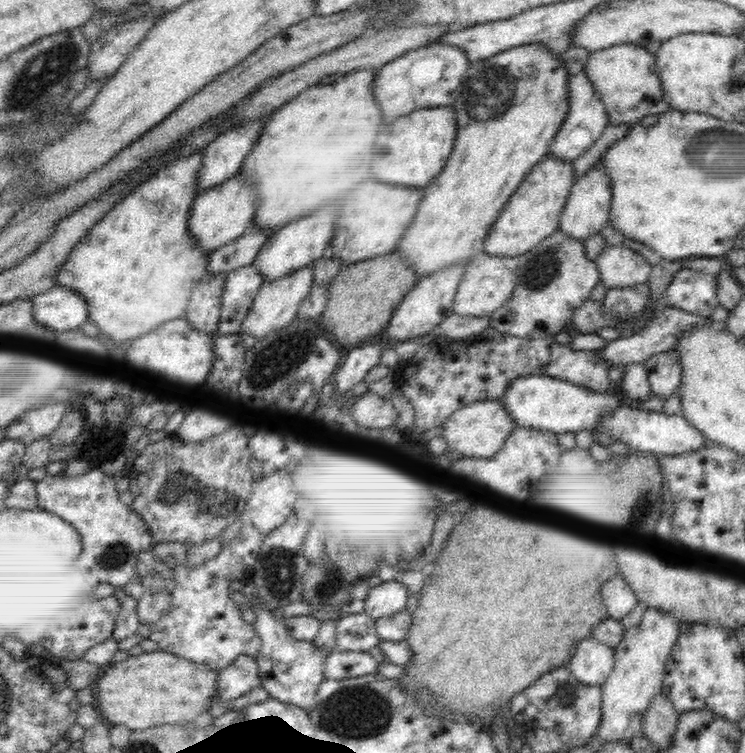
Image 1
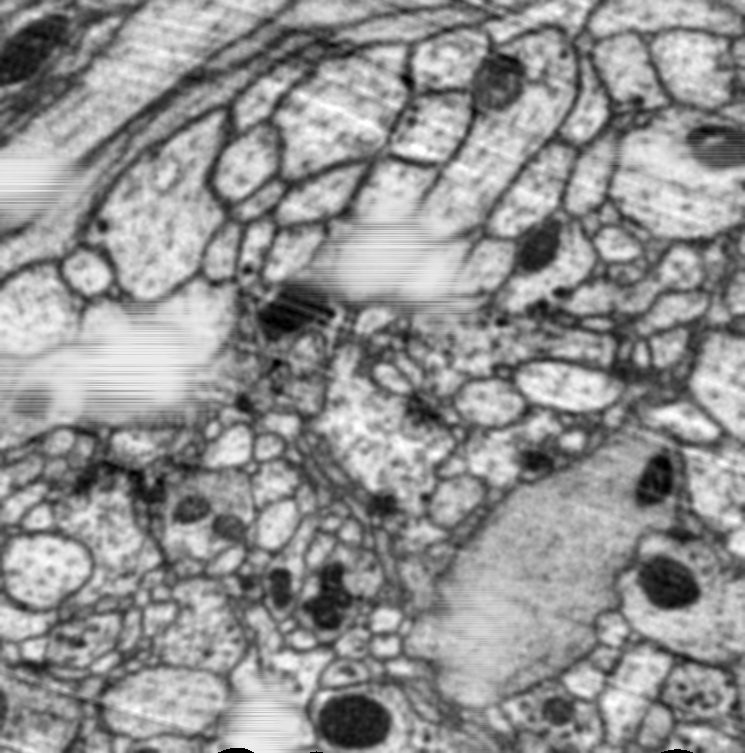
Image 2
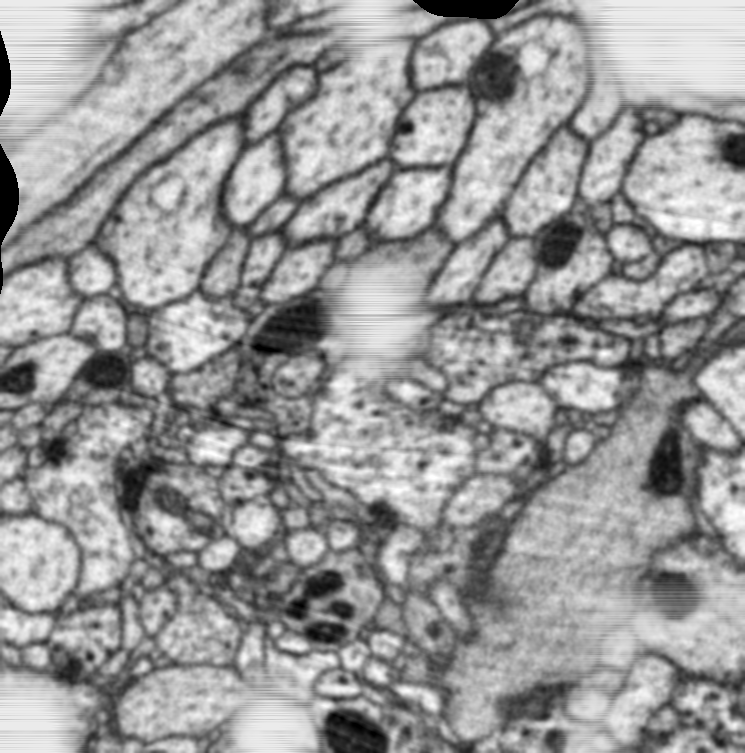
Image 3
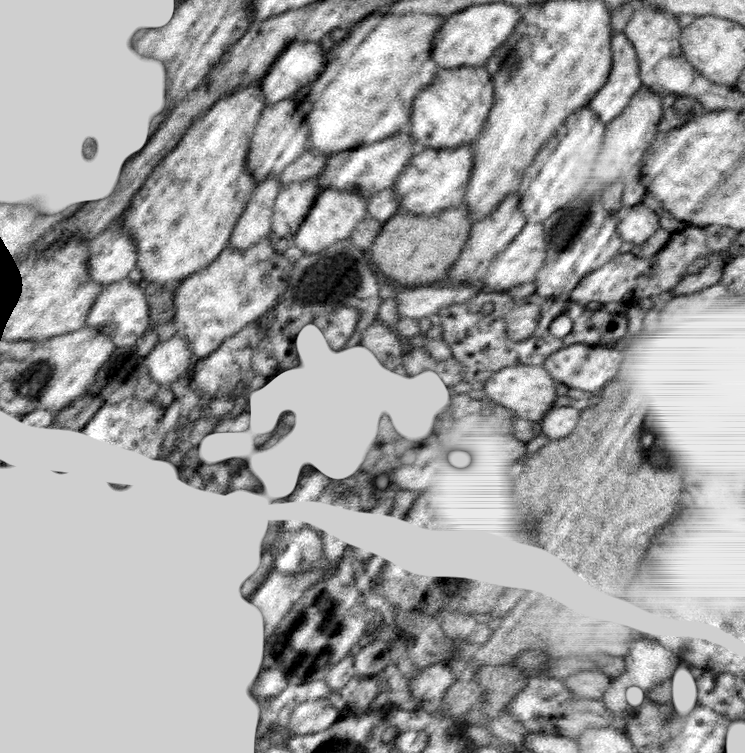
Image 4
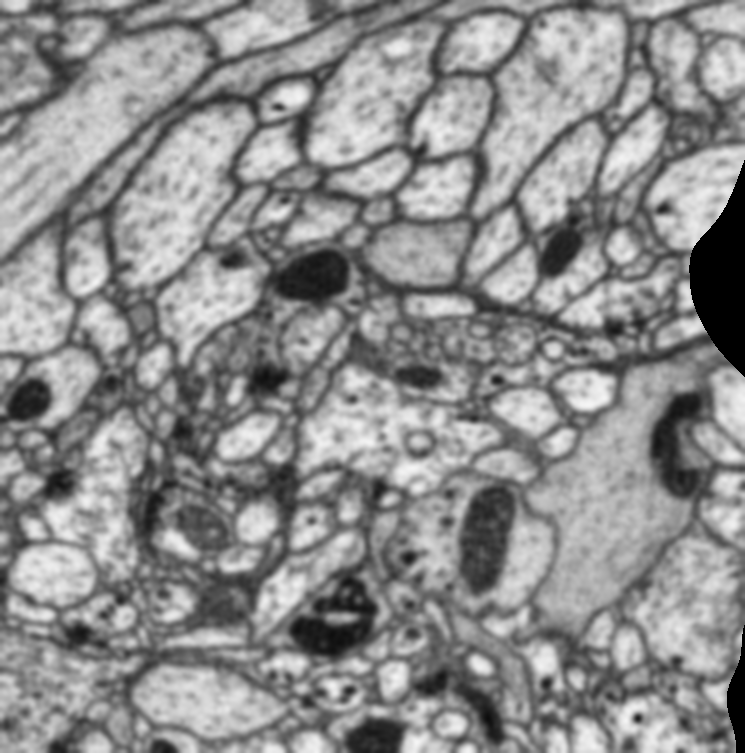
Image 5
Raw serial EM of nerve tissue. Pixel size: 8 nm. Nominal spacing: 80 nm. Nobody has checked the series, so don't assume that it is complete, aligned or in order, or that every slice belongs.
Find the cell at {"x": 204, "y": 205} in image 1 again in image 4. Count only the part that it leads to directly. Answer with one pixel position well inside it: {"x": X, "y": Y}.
{"x": 278, "y": 137}

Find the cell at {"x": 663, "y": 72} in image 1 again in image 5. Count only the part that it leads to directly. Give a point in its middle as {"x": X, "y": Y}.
{"x": 728, "y": 69}

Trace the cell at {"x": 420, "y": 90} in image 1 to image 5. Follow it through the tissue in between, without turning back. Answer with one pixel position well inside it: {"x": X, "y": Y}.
{"x": 477, "y": 44}

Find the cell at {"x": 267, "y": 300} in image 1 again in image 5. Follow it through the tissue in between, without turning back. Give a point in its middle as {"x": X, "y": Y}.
{"x": 324, "y": 215}

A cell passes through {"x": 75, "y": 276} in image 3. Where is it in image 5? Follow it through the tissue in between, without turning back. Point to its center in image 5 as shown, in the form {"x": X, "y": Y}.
{"x": 86, "y": 264}

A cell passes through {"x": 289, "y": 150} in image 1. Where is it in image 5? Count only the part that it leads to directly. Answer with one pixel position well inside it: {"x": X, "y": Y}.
{"x": 362, "y": 111}

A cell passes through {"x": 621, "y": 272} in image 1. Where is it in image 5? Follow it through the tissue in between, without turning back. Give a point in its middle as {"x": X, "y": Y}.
{"x": 623, "y": 246}

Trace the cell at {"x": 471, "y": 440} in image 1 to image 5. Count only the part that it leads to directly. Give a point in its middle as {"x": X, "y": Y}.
{"x": 531, "y": 412}

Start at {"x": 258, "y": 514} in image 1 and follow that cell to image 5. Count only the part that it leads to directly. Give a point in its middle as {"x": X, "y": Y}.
{"x": 258, "y": 522}

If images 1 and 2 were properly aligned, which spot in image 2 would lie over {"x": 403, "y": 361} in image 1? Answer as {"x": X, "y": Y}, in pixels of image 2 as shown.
{"x": 401, "y": 333}

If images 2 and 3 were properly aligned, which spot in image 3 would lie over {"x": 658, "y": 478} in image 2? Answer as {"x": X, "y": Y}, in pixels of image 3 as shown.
{"x": 661, "y": 473}

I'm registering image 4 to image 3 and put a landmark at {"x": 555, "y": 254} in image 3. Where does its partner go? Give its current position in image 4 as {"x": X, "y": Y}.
{"x": 559, "y": 243}

